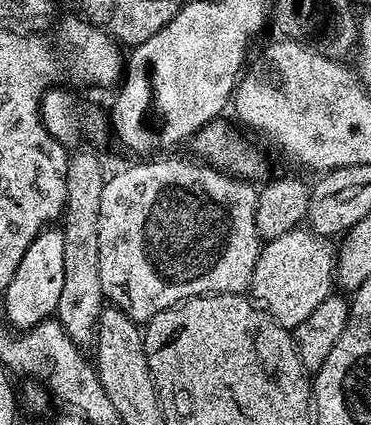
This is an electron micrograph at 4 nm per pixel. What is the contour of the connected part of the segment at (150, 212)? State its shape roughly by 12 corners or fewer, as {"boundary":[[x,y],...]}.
{"boundary":[[196,158],[105,180],[99,281],[144,324],[245,293],[258,188]]}

